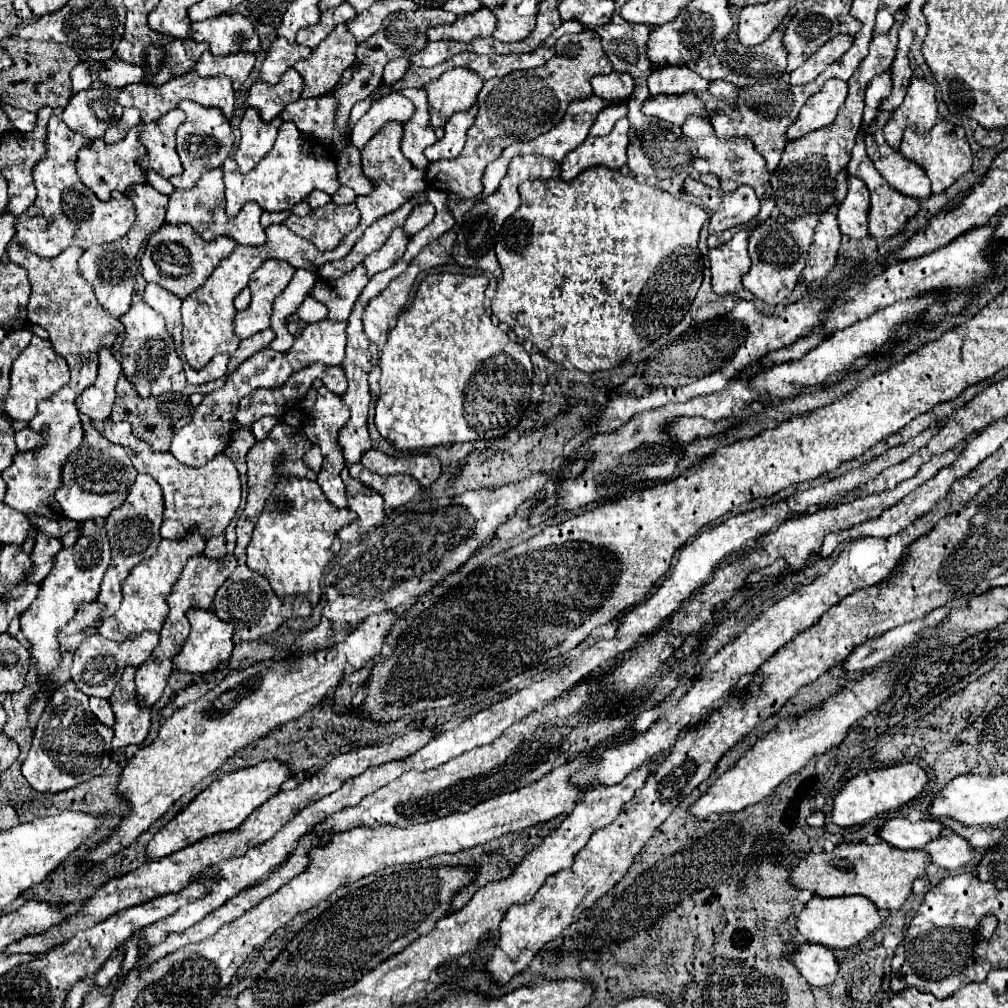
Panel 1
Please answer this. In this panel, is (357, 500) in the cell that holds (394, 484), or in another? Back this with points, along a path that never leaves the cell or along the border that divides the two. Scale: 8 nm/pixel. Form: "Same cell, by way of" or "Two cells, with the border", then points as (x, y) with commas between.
Two cells, with the border (350, 474), (354, 479), (361, 481), (364, 485), (369, 486), (369, 488), (375, 489), (375, 492), (380, 493), (380, 495), (383, 497), (386, 509)

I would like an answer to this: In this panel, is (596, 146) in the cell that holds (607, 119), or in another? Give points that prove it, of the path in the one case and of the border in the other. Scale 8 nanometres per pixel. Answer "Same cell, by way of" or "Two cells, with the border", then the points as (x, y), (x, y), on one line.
Two cells, with the border (589, 136), (595, 137), (608, 135), (608, 133), (612, 131), (614, 125), (616, 125), (616, 123), (620, 119), (627, 118)

